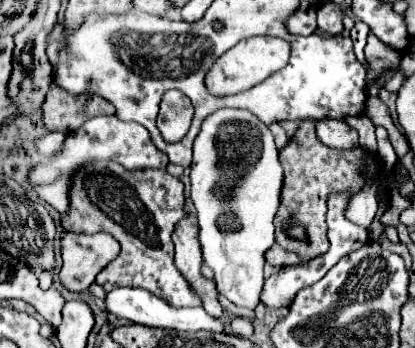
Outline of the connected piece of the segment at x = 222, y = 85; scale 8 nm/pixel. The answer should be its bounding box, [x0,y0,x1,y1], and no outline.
[204,37,290,97]

